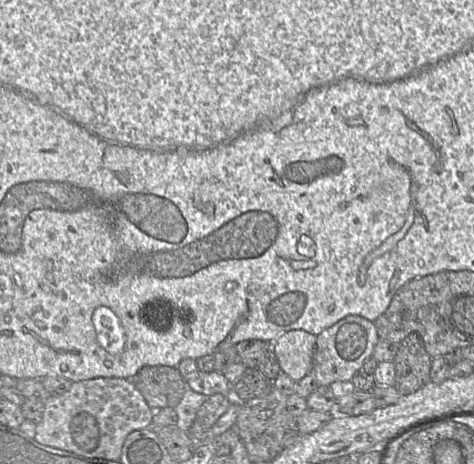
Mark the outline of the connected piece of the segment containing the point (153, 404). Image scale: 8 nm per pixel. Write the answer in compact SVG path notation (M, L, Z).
M164 365L144 366L131 378L124 379L132 382L153 411L176 407L190 389L177 367Z

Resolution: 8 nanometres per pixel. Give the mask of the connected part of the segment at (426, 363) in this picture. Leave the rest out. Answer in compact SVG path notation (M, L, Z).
M417 333L409 334L399 344L393 363L394 387L401 396L416 392L430 382L432 358Z

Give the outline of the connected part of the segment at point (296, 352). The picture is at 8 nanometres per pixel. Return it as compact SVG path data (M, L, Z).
M291 330L270 344L281 371L298 382L312 369L316 336L305 330Z

